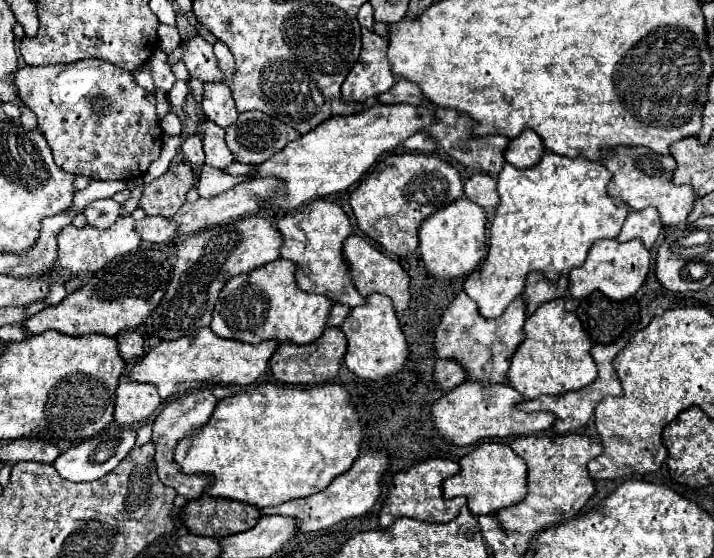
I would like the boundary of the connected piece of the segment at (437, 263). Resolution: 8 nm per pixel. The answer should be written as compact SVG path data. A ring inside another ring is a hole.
M466 197L446 205L420 225L420 255L428 273L438 279L452 281L472 273L486 253L486 211Z

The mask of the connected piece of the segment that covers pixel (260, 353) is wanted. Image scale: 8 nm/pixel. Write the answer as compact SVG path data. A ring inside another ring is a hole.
M210 327L198 329L188 337L180 337L176 341L160 341L154 345L132 369L130 379L140 383L154 383L162 399L170 395L184 393L194 389L198 383L202 385L250 385L262 373L268 371L268 361L276 351L278 341L262 341L258 345L248 345L236 339L222 339L212 333Z

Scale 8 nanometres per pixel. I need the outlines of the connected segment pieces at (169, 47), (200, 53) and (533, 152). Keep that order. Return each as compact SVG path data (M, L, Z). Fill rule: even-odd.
M160 23L158 26L159 48L170 55L181 43L181 37L176 27Z
M200 35L192 37L184 43L184 65L188 67L190 77L200 79L202 83L212 83L212 81L224 81L224 73L218 65L218 59L214 57L212 45L204 41Z
M524 129L516 139L510 139L504 151L504 159L506 163L518 169L526 169L526 167L536 165L542 153L544 153L544 145L540 145L538 133L532 129Z

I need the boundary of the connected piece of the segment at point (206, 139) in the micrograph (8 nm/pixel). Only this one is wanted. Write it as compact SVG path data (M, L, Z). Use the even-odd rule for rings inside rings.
M206 121L198 127L202 133L202 143L204 143L204 153L206 153L206 165L214 169L226 169L234 157L230 149L224 143L224 129L216 127L212 121Z

